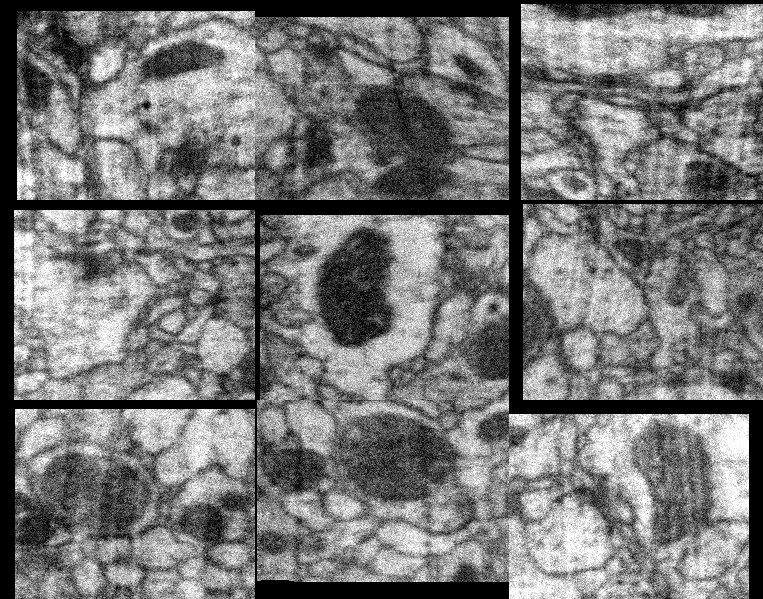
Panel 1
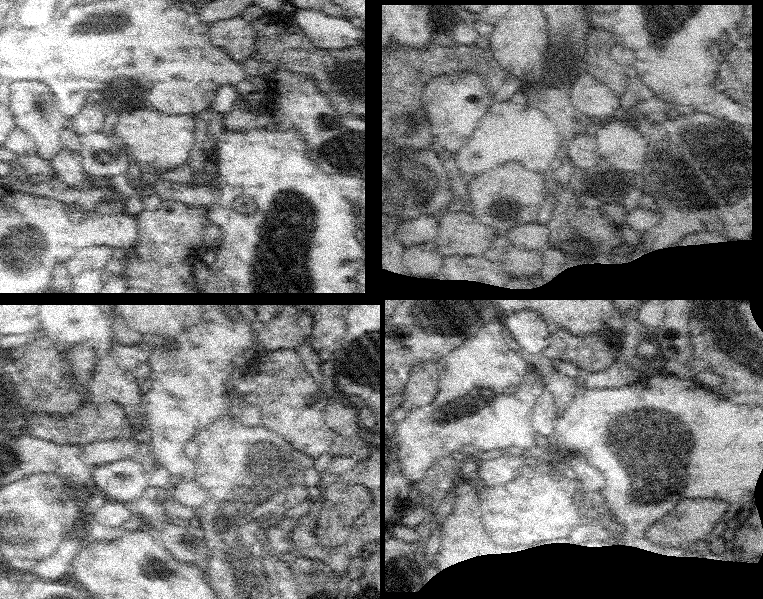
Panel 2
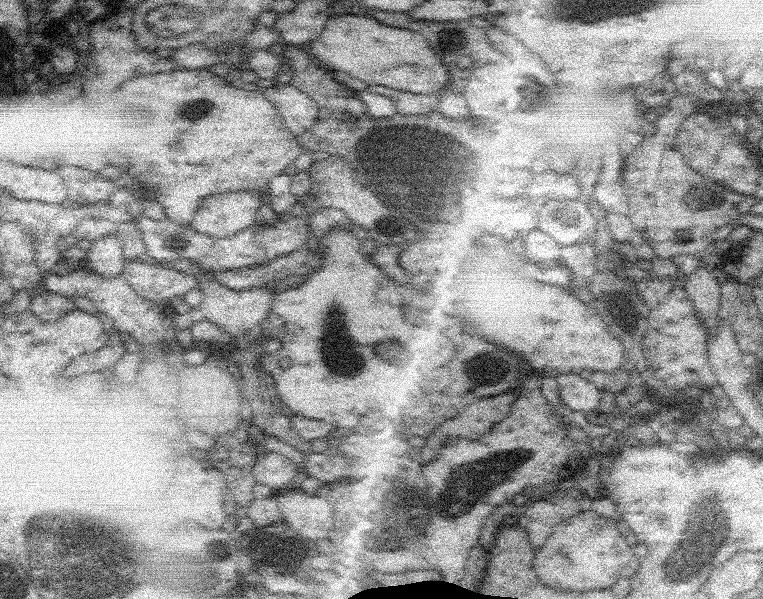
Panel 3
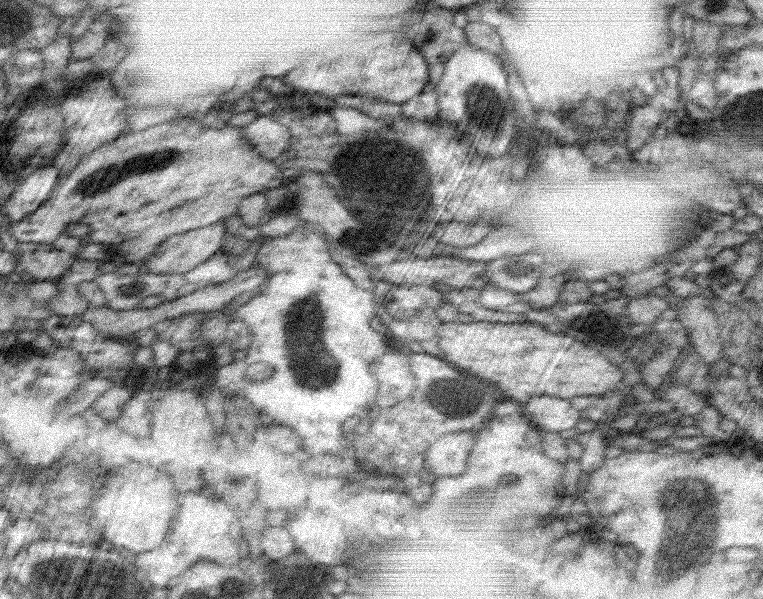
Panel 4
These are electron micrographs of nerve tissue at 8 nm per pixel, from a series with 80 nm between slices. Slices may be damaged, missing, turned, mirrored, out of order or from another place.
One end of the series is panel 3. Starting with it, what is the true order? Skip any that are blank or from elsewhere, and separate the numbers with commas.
3, 4, 1, 2

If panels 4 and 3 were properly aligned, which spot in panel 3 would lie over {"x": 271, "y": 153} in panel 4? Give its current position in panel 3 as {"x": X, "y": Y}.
{"x": 297, "y": 129}

